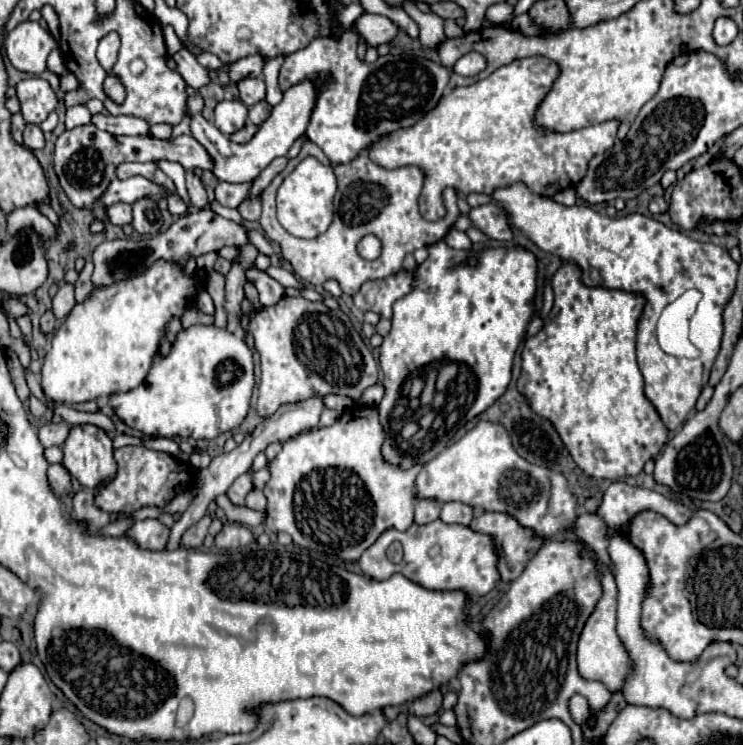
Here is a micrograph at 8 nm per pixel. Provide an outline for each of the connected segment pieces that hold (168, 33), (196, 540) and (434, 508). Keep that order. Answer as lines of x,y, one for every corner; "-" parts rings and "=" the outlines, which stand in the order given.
165,26
163,28
163,35
164,35
165,44
167,47
167,53
169,56
172,56
177,51
184,48
183,43
177,37
174,30
172,30
171,26
=
205,515
195,527
191,527
191,529
185,531
185,535
183,535
183,539
181,539
181,545
187,547
187,549
197,549
197,547
201,547
201,545
203,545
203,539
205,539
205,535
207,535
209,525
211,525
211,517
=
419,499
415,507
415,521
417,523
431,523
439,517
441,503
437,499

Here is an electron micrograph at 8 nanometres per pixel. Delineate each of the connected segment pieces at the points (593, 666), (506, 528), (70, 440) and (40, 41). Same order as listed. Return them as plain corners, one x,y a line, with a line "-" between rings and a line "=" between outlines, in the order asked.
597,561
597,571
601,577
603,585
603,597
597,603
593,615
587,619
585,629
579,637
579,647
577,647
577,663
579,663
579,673
583,679
591,681
601,681
609,691
623,691
623,685
633,669
631,657
621,643
617,631
615,631
615,609
617,609
617,587
615,587
615,577
607,571
607,567
=
485,511
475,515
469,527
495,537
499,549
499,573
503,581
517,579
527,561
545,543
545,539
533,529
523,527
517,519
499,511
=
73,425
63,443
63,465
83,485
95,489
113,479
115,459
109,435
95,425
=
23,21
7,33
5,51
15,69
31,75
45,71
47,55
57,47
57,39
35,21

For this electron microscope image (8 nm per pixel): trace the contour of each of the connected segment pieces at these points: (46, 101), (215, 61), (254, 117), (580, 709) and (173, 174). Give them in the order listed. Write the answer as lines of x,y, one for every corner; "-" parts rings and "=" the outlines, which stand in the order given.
29,77
19,81
17,97
21,101
21,113
27,123
39,125
57,107
55,91
41,77
=
207,51
197,53
195,57
197,57
197,61
199,61
203,67
207,67
207,69
215,69
215,71
219,71
219,69
223,67
223,63
219,61
219,57
217,57
217,55
211,55
211,53
207,53
=
259,101
257,105
253,105
253,107
249,109
249,119
251,119
255,125
261,125
261,123
269,117
269,113
271,113
271,105
269,105
267,101
=
575,695
571,701
569,701
569,709
571,709
571,715
573,719
585,727
585,717
589,715
589,707
587,707
587,701
581,697
581,695
=
157,161
157,167
165,172
173,180
176,193
181,197
181,199
188,204
189,196
186,188
185,181
185,169
179,164
170,161

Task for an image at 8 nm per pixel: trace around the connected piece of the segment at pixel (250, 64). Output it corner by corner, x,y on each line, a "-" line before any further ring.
261,55
243,57
243,59
235,61
233,65
229,65
229,79
233,83
237,83
237,81
241,81
245,77
261,77
263,65
265,65
265,59

